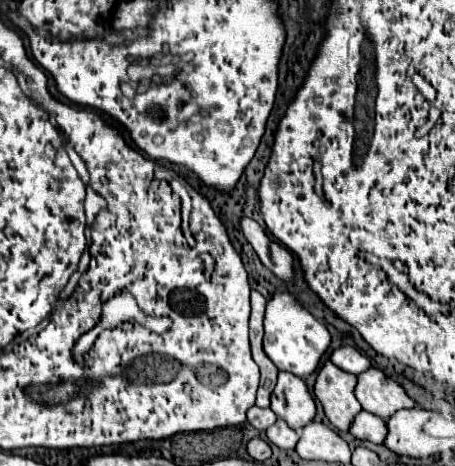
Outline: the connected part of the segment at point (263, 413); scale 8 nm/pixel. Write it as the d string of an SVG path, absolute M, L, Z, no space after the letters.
M252 407L250 411L248 411L248 423L250 425L254 425L256 429L268 429L270 425L274 425L276 423L276 413L272 411L272 409L262 409L262 407Z

